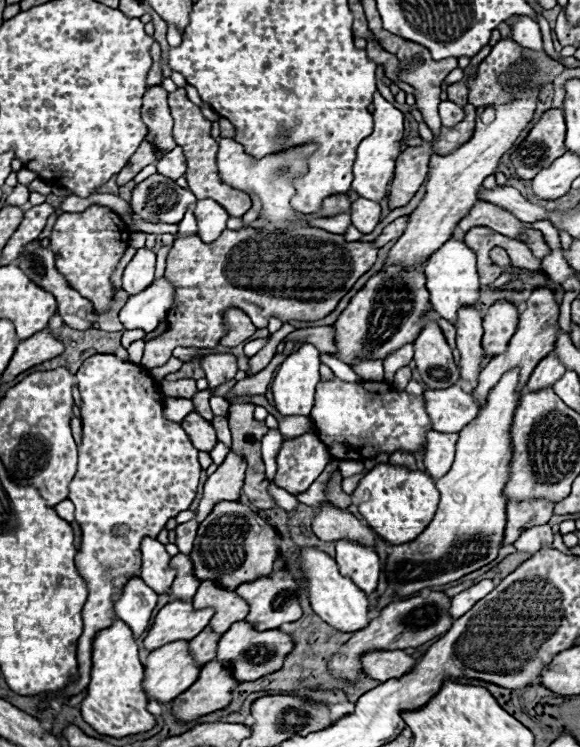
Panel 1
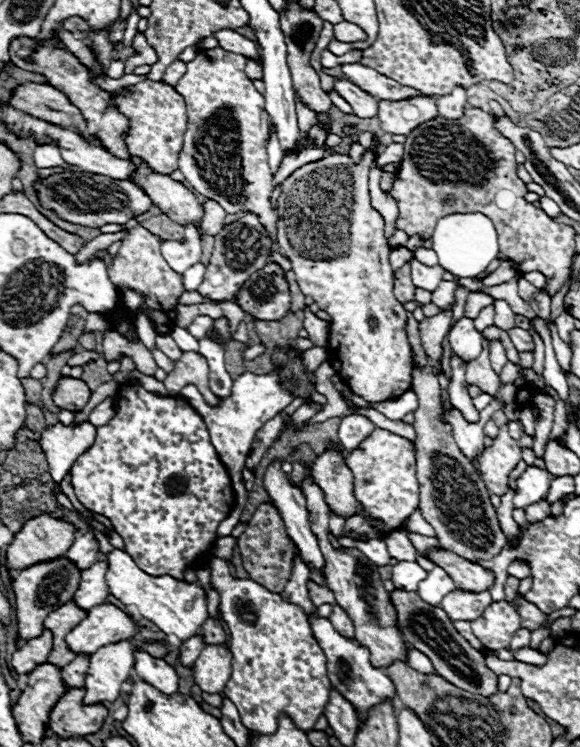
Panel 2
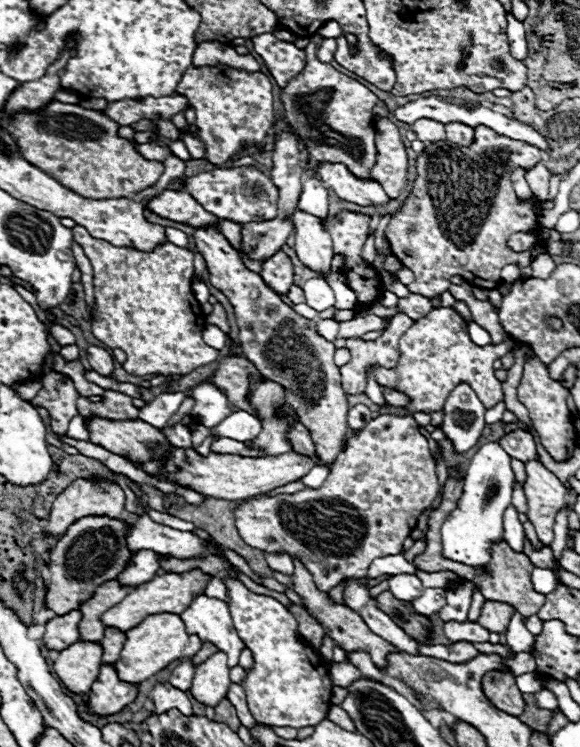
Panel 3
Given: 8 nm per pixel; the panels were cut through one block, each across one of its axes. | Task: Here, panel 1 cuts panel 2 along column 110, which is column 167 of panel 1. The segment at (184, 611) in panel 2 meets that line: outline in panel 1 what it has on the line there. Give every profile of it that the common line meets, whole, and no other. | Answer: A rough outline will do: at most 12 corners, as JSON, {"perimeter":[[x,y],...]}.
{"perimeter":[[154,538],[142,540],[142,580],[168,594],[172,556]]}

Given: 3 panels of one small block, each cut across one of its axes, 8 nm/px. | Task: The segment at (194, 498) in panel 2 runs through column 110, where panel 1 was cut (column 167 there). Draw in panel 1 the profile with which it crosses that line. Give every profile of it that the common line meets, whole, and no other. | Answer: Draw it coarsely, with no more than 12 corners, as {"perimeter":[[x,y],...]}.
{"perimeter":[[114,354],[76,372],[68,486],[92,638],[140,578],[140,542],[194,502],[198,450],[160,382]]}

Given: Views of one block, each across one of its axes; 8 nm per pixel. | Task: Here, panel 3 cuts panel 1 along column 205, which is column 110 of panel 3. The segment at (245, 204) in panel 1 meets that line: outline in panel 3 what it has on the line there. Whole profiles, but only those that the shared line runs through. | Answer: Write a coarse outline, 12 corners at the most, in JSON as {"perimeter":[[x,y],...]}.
{"perimeter":[[50,102],[8,126],[22,156],[84,198],[158,182],[106,112]]}

